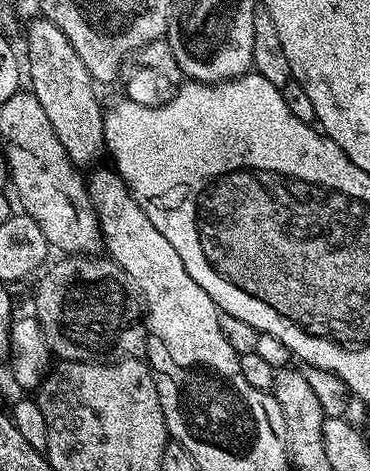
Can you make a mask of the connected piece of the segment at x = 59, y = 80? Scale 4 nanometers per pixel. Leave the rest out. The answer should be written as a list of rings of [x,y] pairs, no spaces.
[[[38,16],[29,23],[30,27],[26,30],[26,54],[24,50],[24,62],[30,65],[30,86],[29,89],[40,100],[40,108],[44,108],[44,116],[48,116],[48,124],[52,124],[52,132],[64,144],[64,152],[68,152],[69,160],[74,166],[85,168],[94,163],[102,154],[107,153],[106,137],[104,136],[104,106],[98,103],[98,94],[94,77],[84,68],[84,60],[76,56],[76,48],[72,48],[68,42],[68,36],[52,24],[44,16]]]

